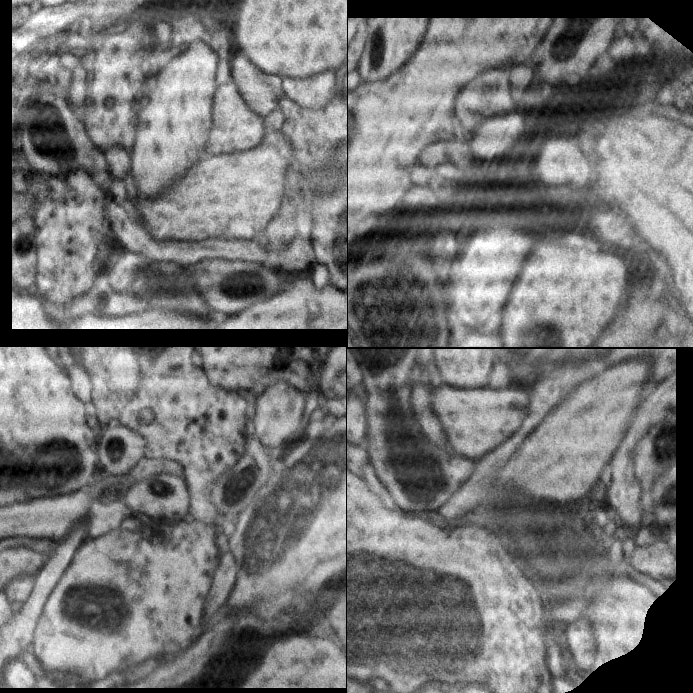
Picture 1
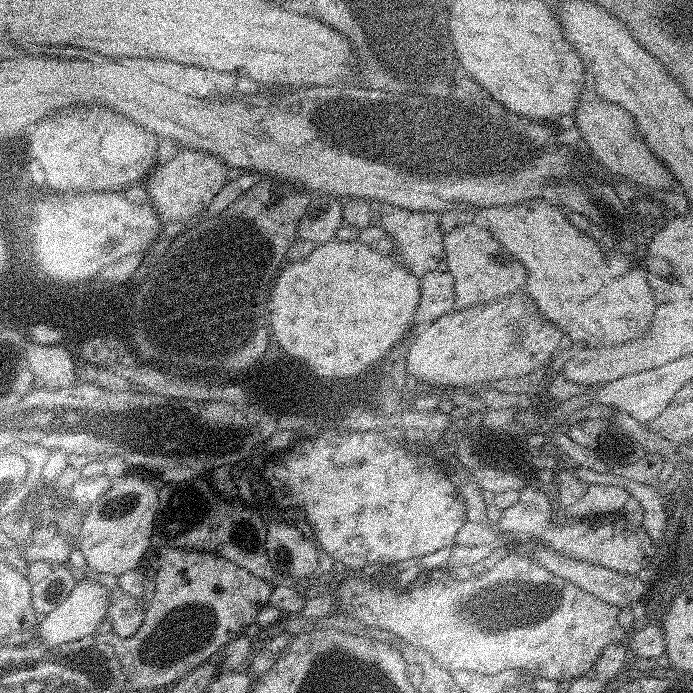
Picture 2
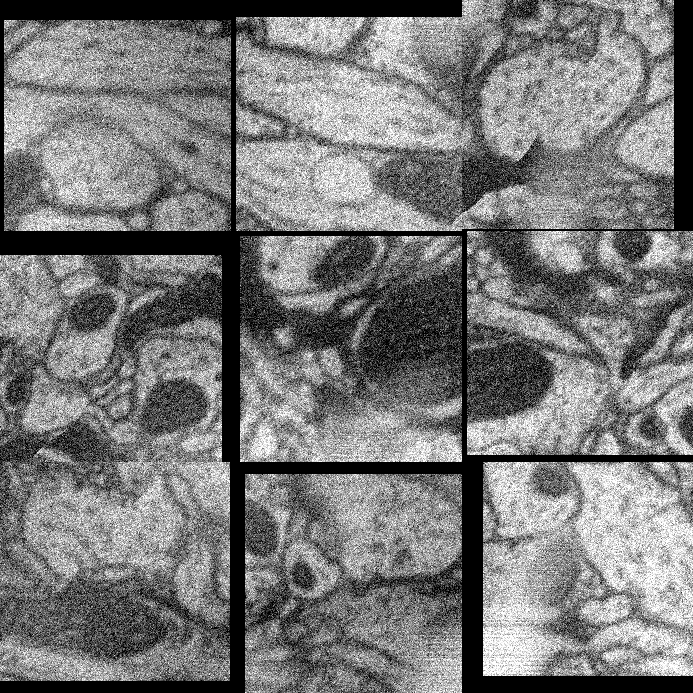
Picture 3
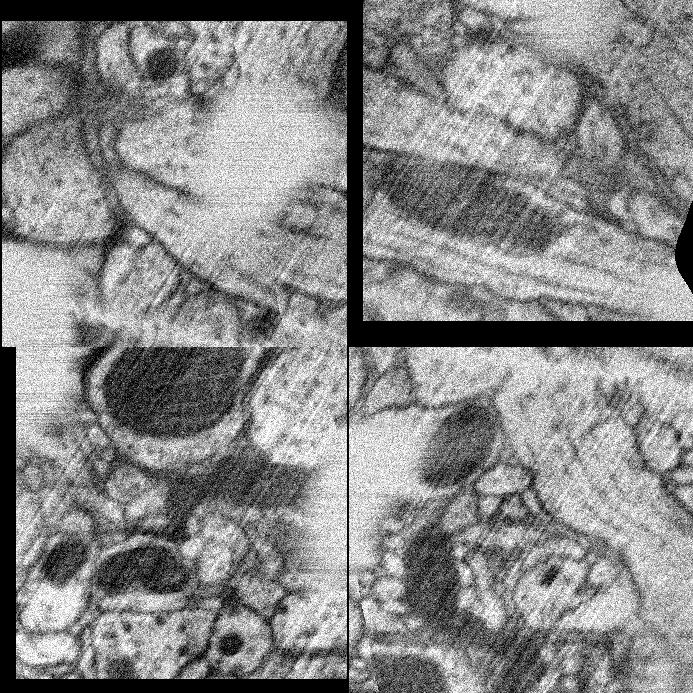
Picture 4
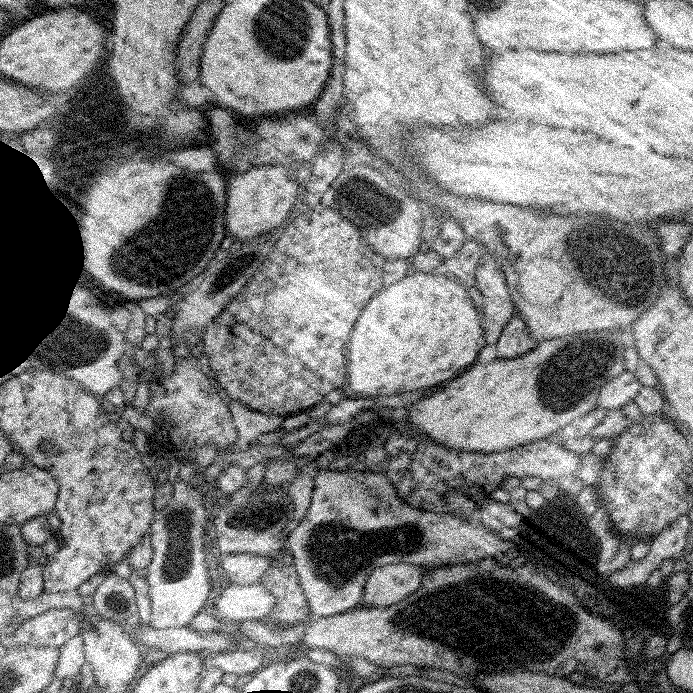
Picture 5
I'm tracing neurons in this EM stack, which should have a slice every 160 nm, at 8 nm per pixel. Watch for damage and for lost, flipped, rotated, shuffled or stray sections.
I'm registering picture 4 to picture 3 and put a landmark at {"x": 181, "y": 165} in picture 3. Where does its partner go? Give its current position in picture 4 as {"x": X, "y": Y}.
{"x": 141, "y": 214}

